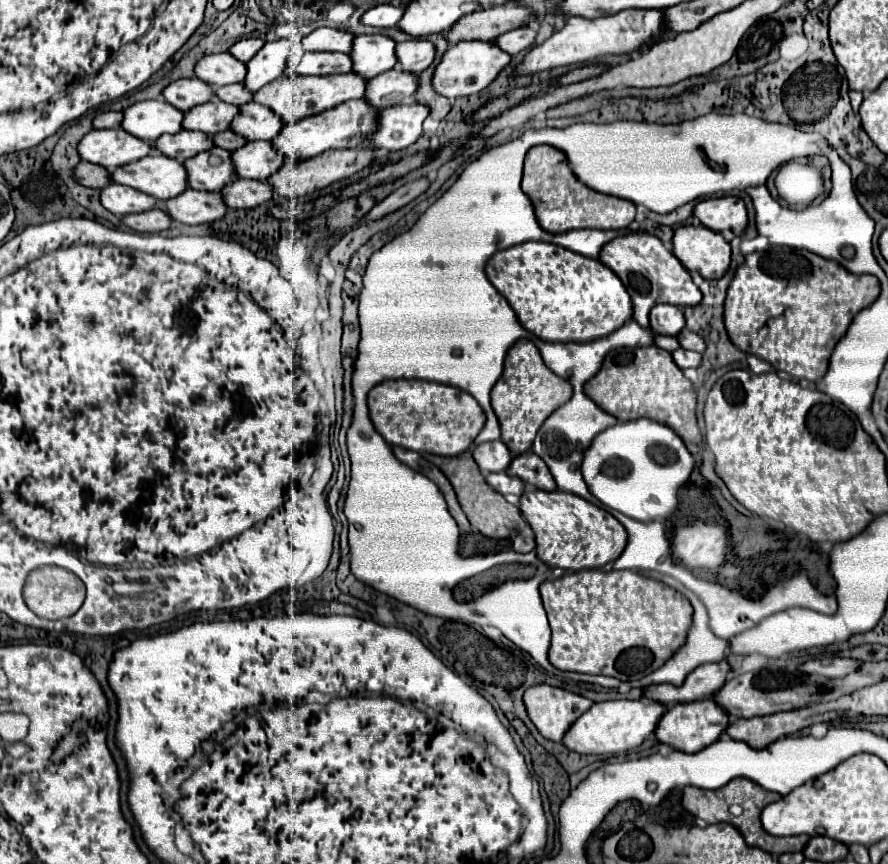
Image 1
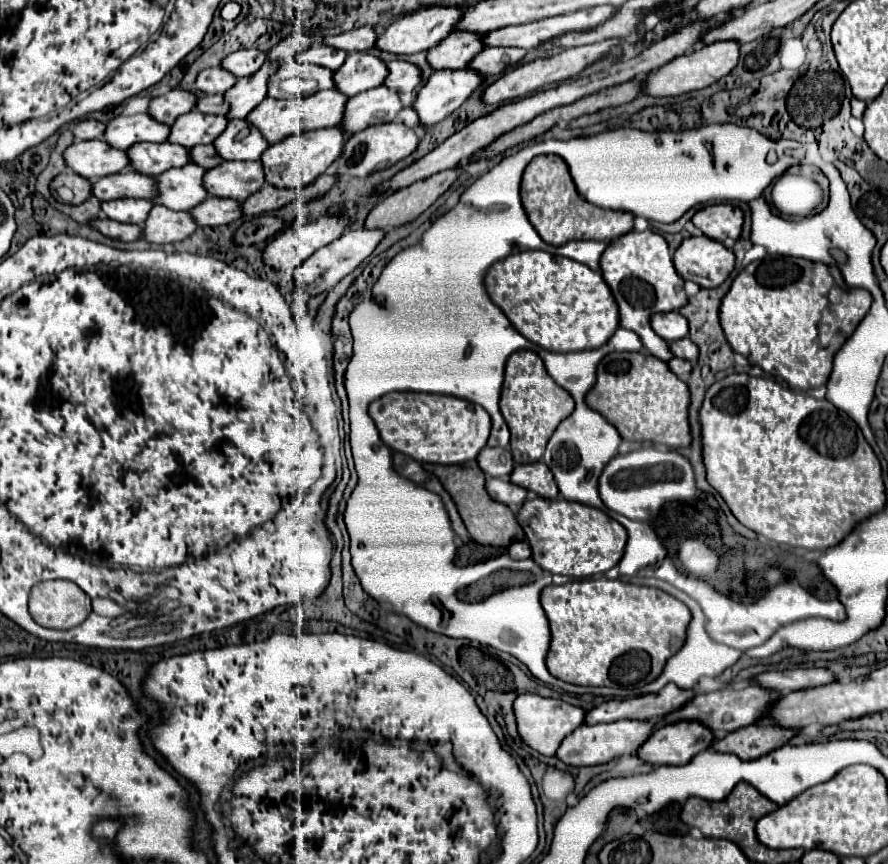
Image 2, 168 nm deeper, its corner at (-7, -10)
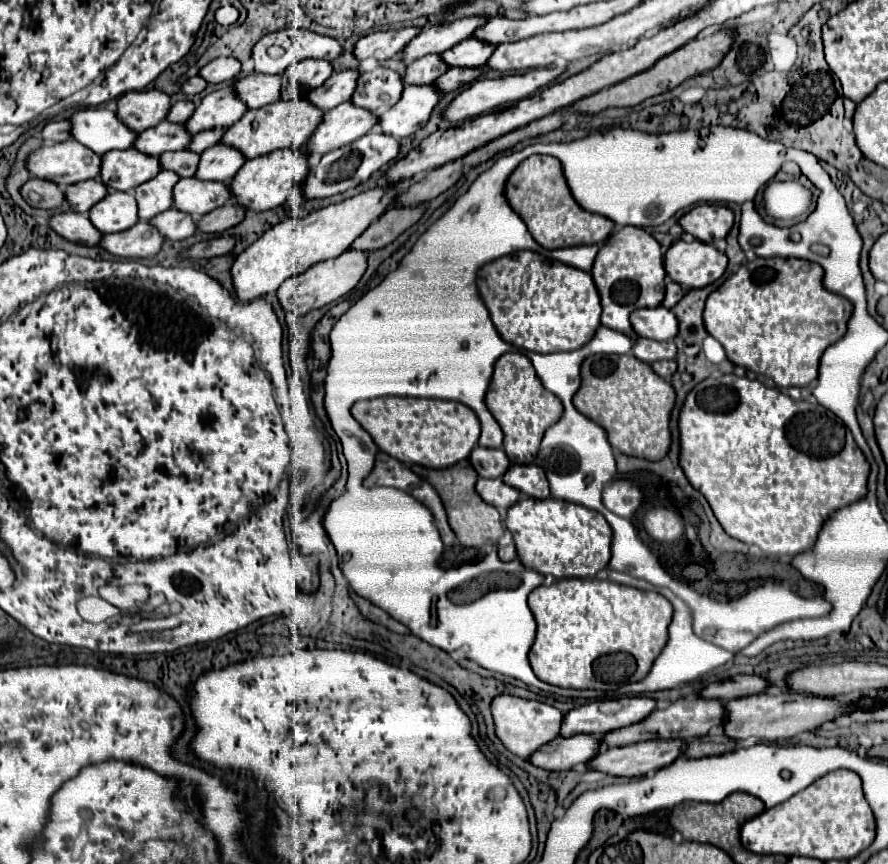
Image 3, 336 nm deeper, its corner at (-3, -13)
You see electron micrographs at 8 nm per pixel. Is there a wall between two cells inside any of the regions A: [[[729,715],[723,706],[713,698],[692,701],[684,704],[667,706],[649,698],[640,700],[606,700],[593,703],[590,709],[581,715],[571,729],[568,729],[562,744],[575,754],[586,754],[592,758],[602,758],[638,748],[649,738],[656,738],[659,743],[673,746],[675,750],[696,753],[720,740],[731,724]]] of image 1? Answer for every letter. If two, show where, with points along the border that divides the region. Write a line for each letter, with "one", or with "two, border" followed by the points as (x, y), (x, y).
A: two, border (668, 707), (657, 722), (654, 736)

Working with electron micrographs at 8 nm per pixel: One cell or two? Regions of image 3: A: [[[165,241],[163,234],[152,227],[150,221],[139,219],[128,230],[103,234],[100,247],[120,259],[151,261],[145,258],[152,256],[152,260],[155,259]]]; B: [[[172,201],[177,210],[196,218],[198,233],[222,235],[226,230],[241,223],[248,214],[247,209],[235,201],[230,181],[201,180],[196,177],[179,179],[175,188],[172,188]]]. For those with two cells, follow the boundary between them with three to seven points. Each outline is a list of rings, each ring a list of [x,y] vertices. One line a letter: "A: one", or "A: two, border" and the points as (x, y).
A: one
B: two, border (234, 200), (229, 200), (196, 219)

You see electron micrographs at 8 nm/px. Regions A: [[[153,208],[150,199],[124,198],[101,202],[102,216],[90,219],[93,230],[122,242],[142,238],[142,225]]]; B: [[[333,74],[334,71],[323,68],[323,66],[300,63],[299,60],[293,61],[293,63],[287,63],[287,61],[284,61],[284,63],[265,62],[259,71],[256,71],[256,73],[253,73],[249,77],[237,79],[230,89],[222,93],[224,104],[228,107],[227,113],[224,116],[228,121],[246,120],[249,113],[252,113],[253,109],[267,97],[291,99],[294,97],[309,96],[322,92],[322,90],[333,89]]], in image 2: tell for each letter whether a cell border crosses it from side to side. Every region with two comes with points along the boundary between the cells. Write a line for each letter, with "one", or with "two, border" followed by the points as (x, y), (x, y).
A: two, border (102, 216), (106, 215), (119, 222), (141, 226)
B: two, border (280, 63), (267, 77), (267, 96)

